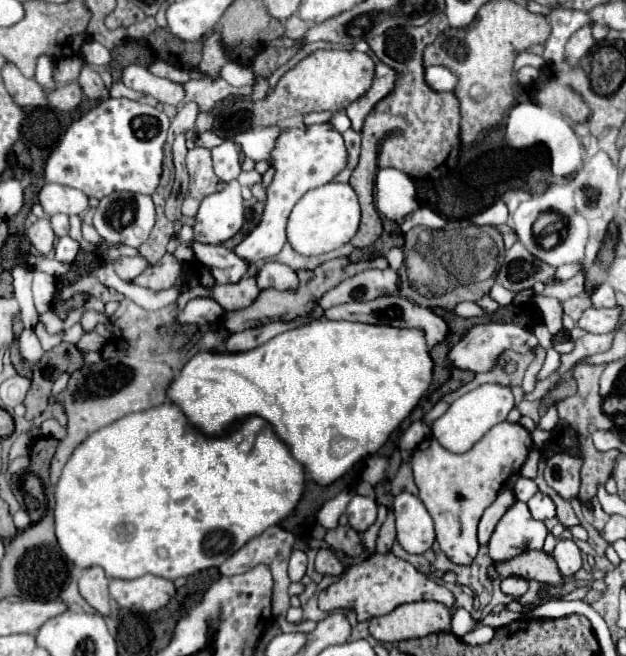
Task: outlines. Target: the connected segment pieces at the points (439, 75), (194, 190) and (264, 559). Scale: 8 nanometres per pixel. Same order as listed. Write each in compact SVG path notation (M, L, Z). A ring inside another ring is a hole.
M434 67L434 75L428 77L430 81L434 81L434 91L454 91L458 79L452 71L448 71L446 67Z
M194 147L192 151L188 151L186 169L190 173L190 189L182 203L182 215L194 217L202 199L222 189L222 181L212 169L210 151L204 147Z
M274 525L274 527L266 529L262 535L250 539L240 551L236 551L234 555L230 555L230 557L218 567L218 571L220 571L222 575L240 575L240 573L252 569L252 567L258 565L258 563L268 565L268 567L272 569L272 575L274 575L274 589L276 589L276 591L280 589L280 593L274 593L274 597L272 597L272 613L274 613L276 623L280 625L280 629L282 629L284 633L296 631L296 625L292 625L292 623L286 621L286 611L288 611L288 607L290 607L290 595L288 595L288 585L290 585L290 579L288 579L288 559L290 559L290 553L292 553L292 545L294 545L294 535L292 535L290 531L284 531L282 527Z

